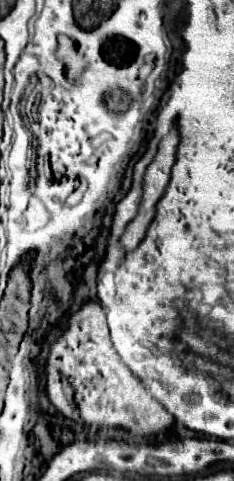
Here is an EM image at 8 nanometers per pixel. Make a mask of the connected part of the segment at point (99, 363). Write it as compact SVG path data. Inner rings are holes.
M87 303L81 311L73 313L69 319L67 331L51 347L51 355L49 355L49 363L47 363L47 393L49 393L51 403L65 417L71 417L75 421L83 419L85 425L123 427L137 437L155 435L173 425L173 415L169 415L167 409L159 401L155 401L155 397L151 397L151 393L143 387L139 377L135 373L131 373L131 369L123 363L123 359L115 351L115 347L111 343L107 321L105 321L105 313L97 303Z

